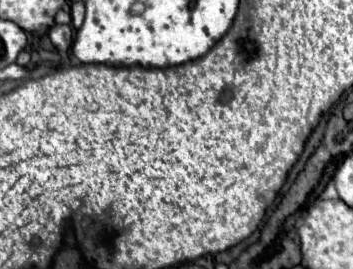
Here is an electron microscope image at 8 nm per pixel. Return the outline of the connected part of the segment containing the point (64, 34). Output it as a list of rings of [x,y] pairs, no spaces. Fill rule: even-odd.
[[[51,26],[47,30],[47,36],[59,52],[67,52],[73,42],[73,28],[71,26]]]

